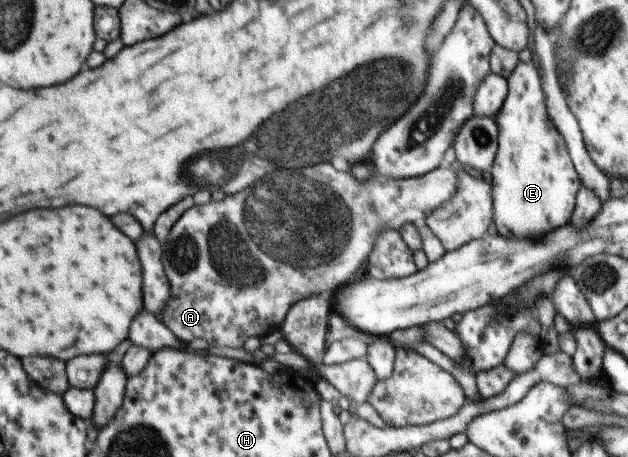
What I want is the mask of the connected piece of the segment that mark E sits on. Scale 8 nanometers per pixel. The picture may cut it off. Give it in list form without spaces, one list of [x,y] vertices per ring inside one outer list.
[[[519,61],[511,75],[506,78],[509,81],[506,102],[499,114],[494,116],[499,130],[498,149],[490,173],[493,180],[494,222],[501,236],[533,240],[533,236],[535,239],[543,238],[555,228],[567,226],[573,218],[573,208],[577,208],[578,194],[583,187],[577,169],[573,168],[574,161],[567,148],[566,139],[559,132],[546,107],[546,93],[541,86],[541,77],[532,62]]]

